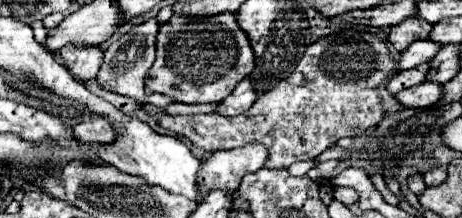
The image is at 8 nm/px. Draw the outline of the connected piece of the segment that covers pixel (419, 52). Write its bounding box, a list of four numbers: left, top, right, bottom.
[398,40,442,70]

